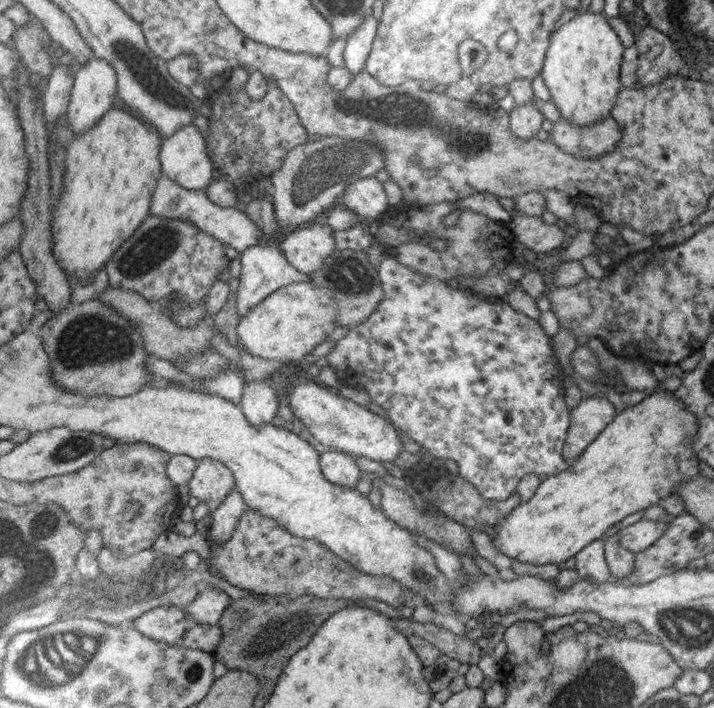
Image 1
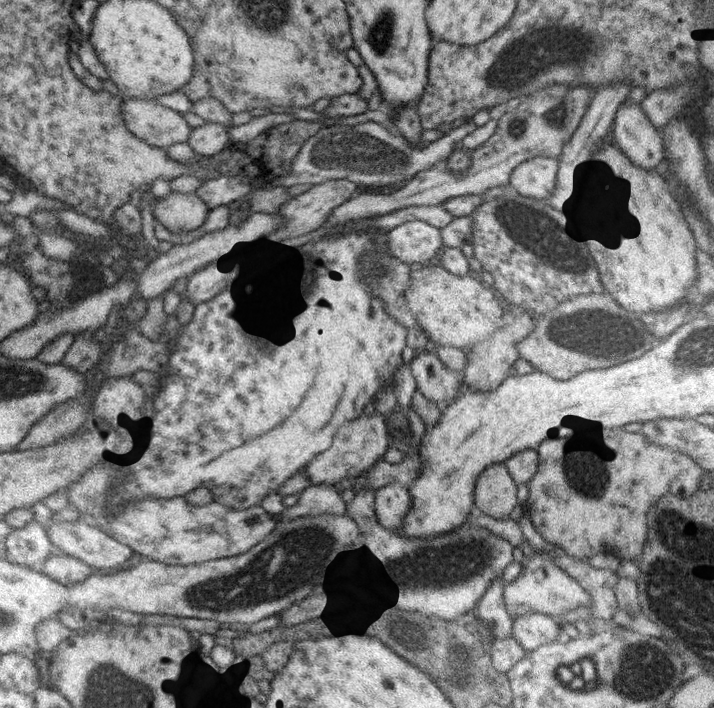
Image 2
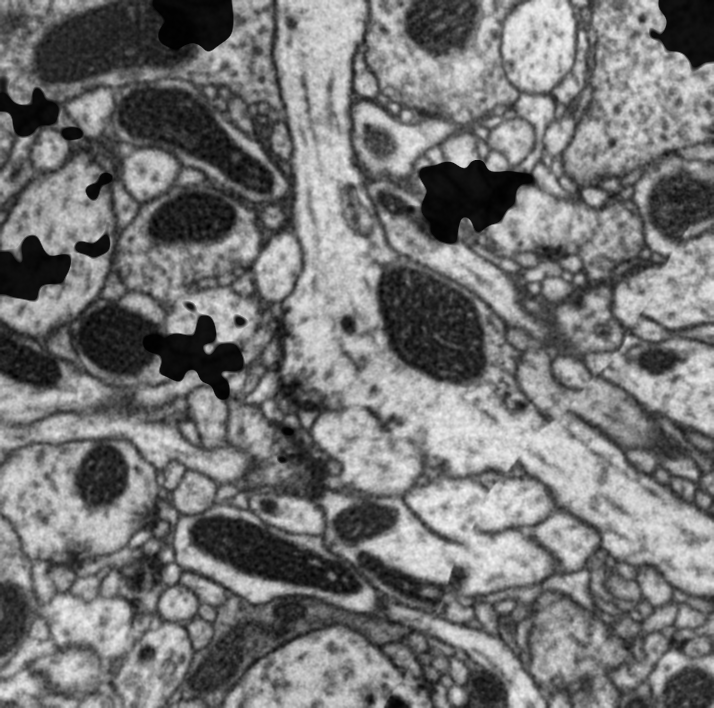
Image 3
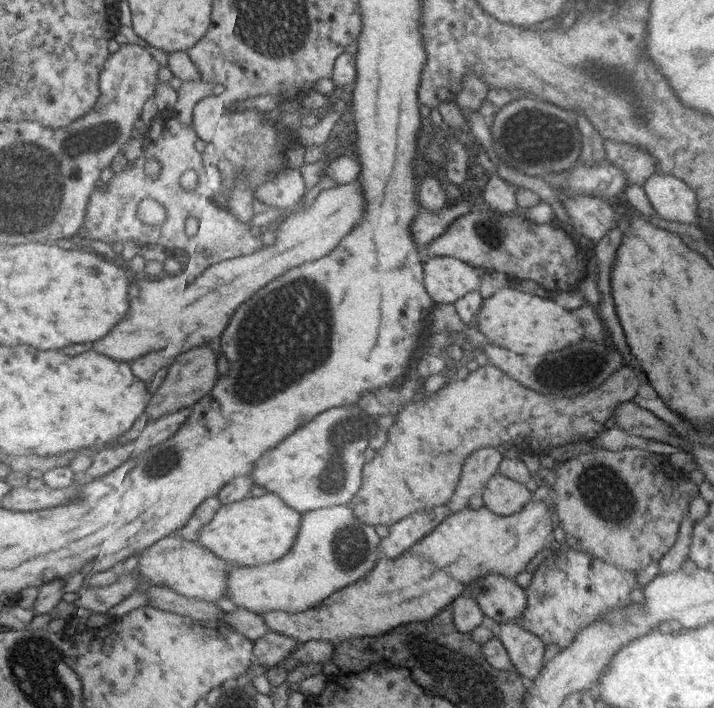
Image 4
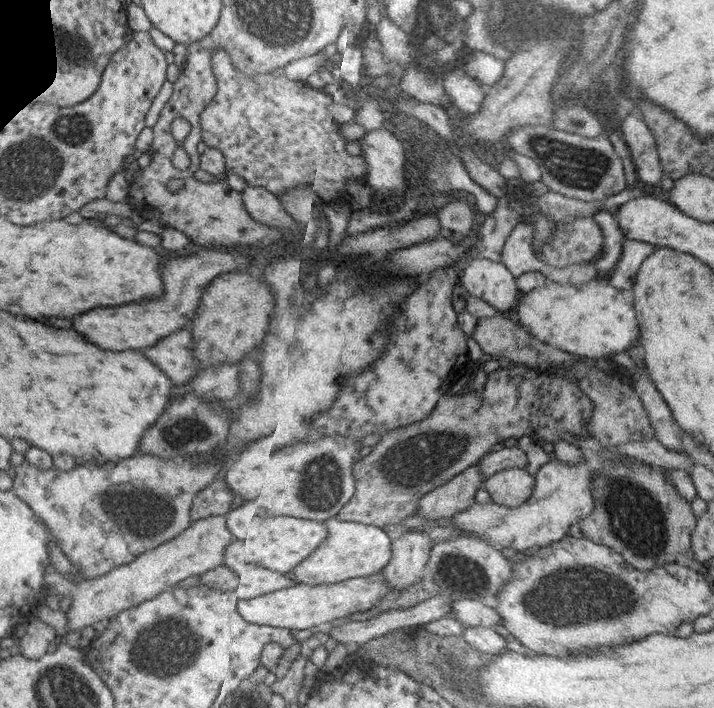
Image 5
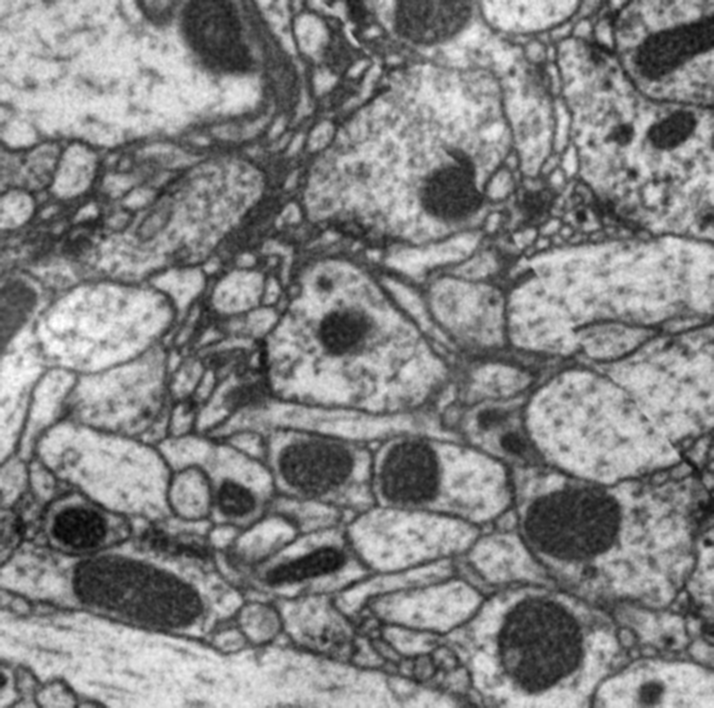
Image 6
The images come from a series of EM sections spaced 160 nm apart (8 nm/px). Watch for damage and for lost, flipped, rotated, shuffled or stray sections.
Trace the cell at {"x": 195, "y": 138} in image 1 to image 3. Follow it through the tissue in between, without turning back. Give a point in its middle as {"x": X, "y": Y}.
{"x": 151, "y": 173}

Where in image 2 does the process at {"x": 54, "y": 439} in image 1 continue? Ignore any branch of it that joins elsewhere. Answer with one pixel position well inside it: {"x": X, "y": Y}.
{"x": 684, "y": 437}

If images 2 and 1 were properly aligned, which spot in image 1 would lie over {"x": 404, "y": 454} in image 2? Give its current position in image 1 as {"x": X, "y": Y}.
{"x": 311, "y": 445}

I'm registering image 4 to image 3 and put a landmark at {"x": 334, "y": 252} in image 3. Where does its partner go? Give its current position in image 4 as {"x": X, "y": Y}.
{"x": 379, "y": 255}

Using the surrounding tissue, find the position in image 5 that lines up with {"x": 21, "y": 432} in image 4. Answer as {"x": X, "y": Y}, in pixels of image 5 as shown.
{"x": 15, "y": 414}

